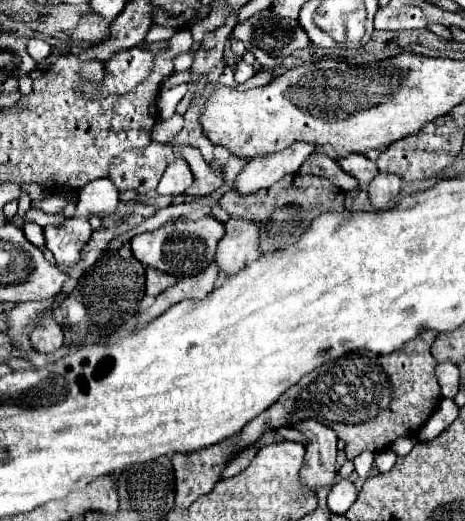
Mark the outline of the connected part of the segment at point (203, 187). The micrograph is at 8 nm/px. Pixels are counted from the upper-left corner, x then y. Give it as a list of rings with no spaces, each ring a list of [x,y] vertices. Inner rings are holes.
[[[182,146],[180,156],[186,160],[186,164],[190,166],[192,174],[194,174],[194,184],[184,192],[186,196],[194,196],[194,198],[206,196],[222,186],[222,182],[224,182],[222,176],[212,170],[212,166],[202,158],[200,150],[196,150],[194,146]]]

